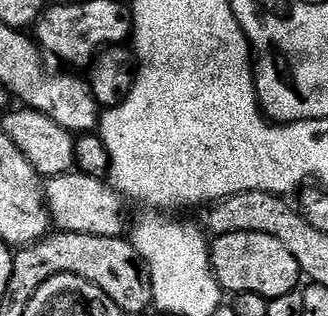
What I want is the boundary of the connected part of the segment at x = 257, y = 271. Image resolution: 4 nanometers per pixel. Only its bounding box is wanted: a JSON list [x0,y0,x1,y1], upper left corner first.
[207,232,303,300]

